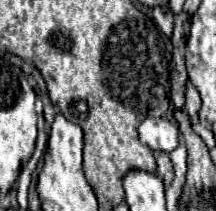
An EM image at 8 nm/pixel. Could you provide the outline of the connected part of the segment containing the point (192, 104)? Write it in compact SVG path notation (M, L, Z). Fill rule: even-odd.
M186 83L186 113L190 117L198 117L198 109L200 109L200 93L196 91L196 87L192 83Z

